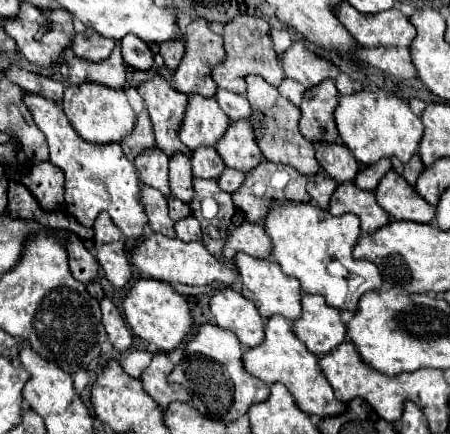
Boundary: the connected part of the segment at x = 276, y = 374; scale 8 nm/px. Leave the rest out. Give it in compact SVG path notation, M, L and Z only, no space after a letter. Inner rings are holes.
M273 315L265 325L265 341L259 347L247 349L243 353L243 359L245 359L245 369L253 377L265 381L267 385L283 383L293 393L301 411L305 411L309 415L319 415L319 417L331 417L331 415L335 417L335 415L345 413L347 403L339 401L333 395L333 389L317 363L319 357L313 355L305 347L305 343L297 339L297 335L293 333L291 321L287 321L285 317Z

